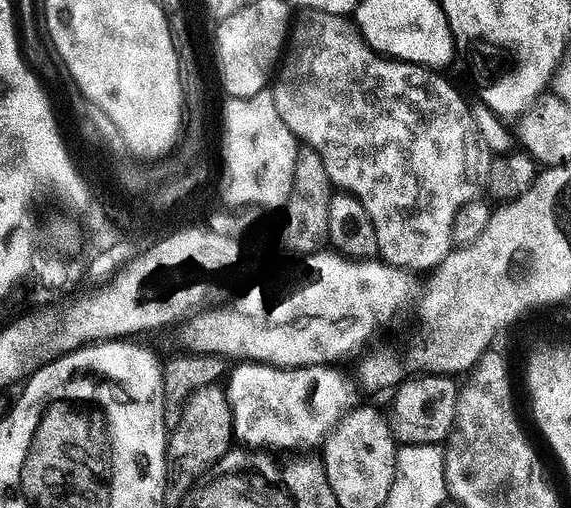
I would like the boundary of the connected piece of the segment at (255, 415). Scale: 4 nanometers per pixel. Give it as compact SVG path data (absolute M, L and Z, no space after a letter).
M241 363L234 369L227 377L234 434L242 446L253 451L320 450L342 419L362 404L358 382L337 367L279 369L276 365Z

